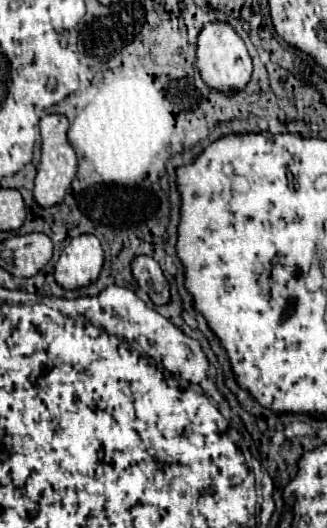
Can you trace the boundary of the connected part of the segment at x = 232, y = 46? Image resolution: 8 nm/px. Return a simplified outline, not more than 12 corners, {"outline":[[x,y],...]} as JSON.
{"outline":[[228,23],[198,35],[196,67],[210,89],[242,91],[246,45]]}

